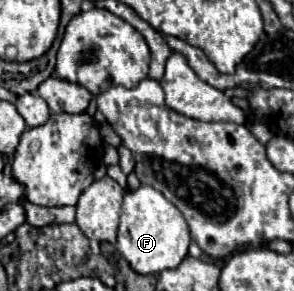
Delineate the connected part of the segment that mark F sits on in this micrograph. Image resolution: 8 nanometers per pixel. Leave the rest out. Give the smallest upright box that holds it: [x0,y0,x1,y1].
[116,184,190,274]

